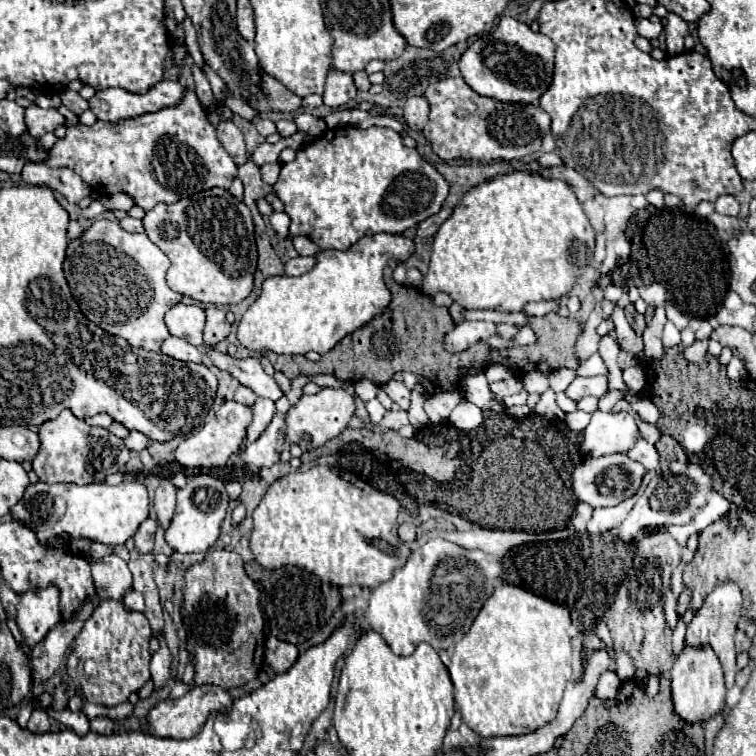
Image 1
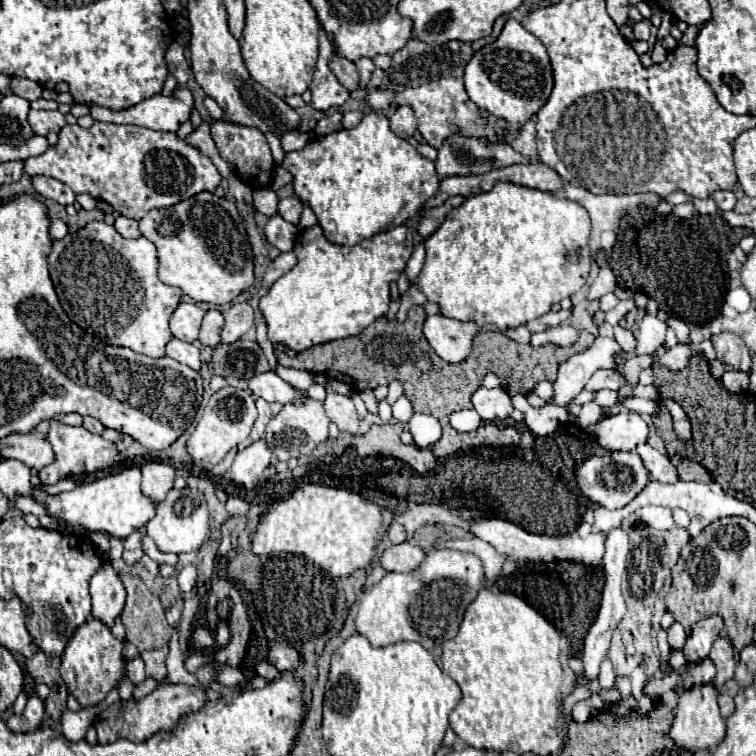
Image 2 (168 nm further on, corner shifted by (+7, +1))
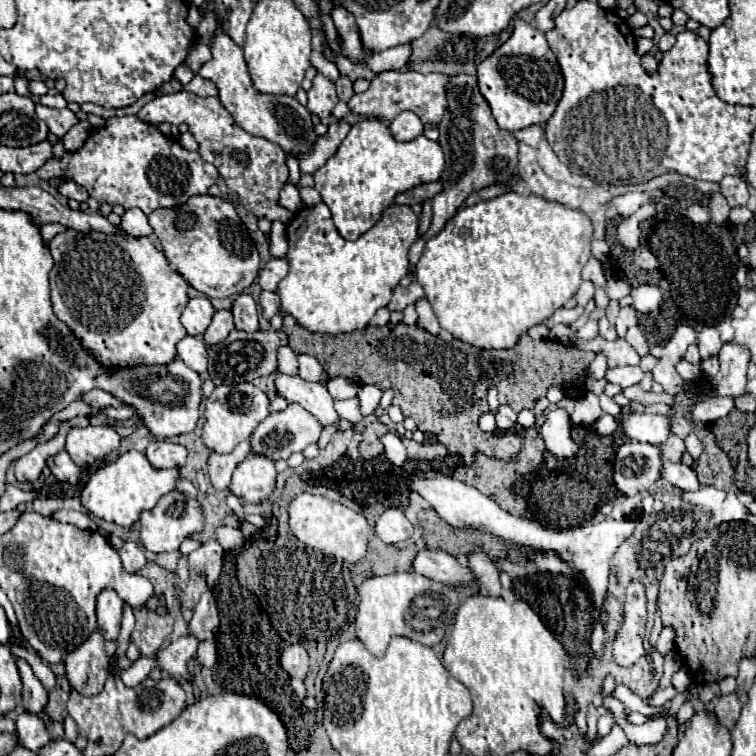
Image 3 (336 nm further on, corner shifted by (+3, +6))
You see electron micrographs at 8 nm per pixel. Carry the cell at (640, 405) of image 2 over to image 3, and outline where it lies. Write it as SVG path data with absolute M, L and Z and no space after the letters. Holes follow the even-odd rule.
M710 397L708 401L696 401L692 405L694 421L712 423L720 417L726 417L732 407L734 407L734 399L730 399L730 397Z

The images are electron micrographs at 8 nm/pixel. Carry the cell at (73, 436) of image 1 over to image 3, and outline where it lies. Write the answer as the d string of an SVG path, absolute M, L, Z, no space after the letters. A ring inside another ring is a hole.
M102 425L102 427L84 427L84 429L72 429L66 437L66 451L72 457L74 463L82 467L84 465L94 465L98 459L108 455L110 451L118 449L120 445L120 435Z

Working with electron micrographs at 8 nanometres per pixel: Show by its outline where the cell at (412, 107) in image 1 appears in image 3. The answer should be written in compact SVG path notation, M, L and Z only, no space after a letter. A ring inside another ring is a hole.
M402 111L402 113L388 125L388 129L390 129L390 133L392 133L392 137L394 137L396 141L406 143L406 141L412 141L412 139L416 139L418 135L422 135L424 125L422 125L422 121L418 119L416 113L412 113L412 111Z

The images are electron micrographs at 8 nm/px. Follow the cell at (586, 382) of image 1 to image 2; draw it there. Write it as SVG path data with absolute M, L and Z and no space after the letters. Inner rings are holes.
M596 370L594 376L588 380L584 390L598 392L598 390L618 390L624 384L624 376L618 370Z

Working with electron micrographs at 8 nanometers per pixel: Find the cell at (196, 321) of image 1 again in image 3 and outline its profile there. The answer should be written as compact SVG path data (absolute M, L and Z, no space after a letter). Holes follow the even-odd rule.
M190 299L186 309L182 311L182 325L188 331L188 335L202 335L208 329L214 313L216 309L212 307L210 299Z

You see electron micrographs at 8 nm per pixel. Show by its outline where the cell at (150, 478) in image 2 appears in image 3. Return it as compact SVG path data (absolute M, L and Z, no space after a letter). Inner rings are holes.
M158 439L152 441L146 447L146 457L150 459L150 463L156 469L168 469L168 467L184 467L186 463L186 449L184 445L166 441L166 439Z

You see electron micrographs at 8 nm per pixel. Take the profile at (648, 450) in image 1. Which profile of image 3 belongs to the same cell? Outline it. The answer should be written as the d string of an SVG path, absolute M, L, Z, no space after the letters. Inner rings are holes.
M664 461L662 463L662 477L682 491L698 491L702 487L696 473L684 463L674 465L670 461Z

